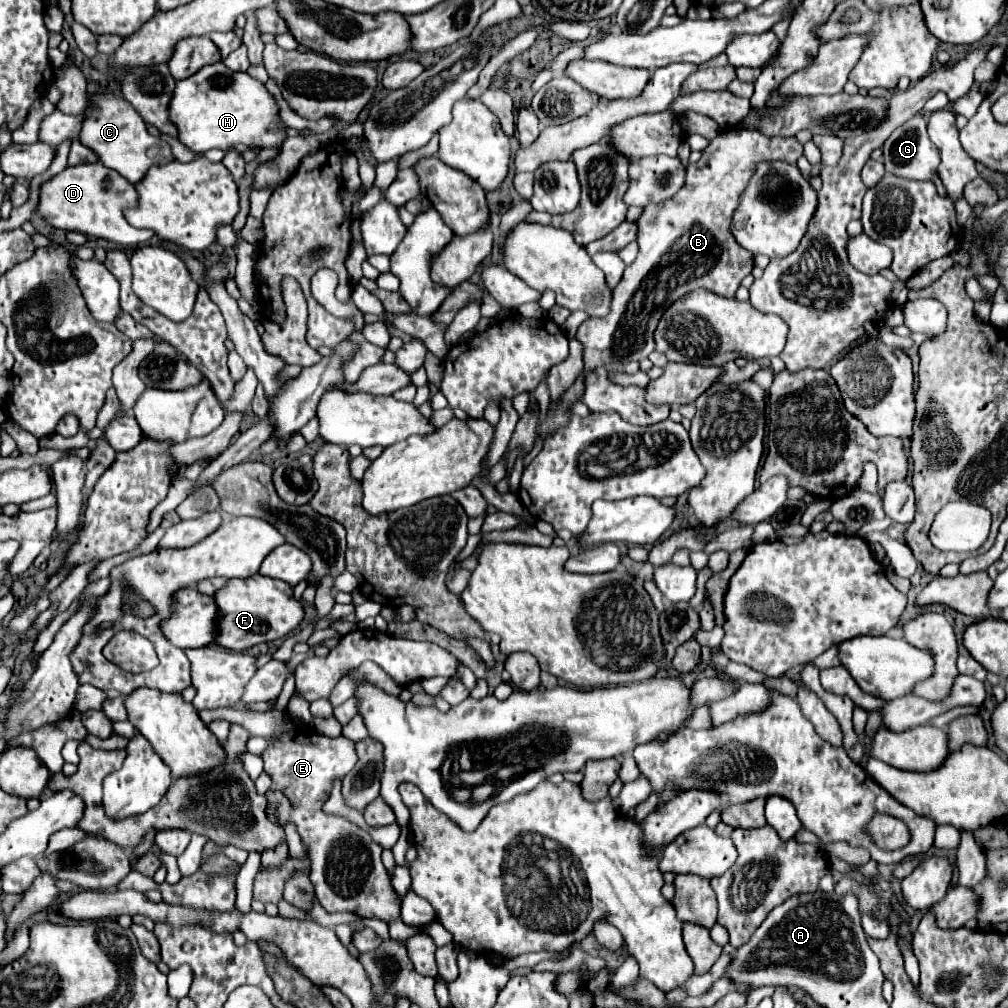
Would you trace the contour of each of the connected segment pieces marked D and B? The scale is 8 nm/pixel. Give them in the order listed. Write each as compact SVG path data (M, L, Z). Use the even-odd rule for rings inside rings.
M101 162L95 164L79 164L79 166L67 166L59 176L45 182L41 186L41 202L39 202L39 214L55 228L61 230L75 230L85 236L103 238L121 246L137 246L141 242L147 242L155 232L151 230L137 230L127 220L123 210L129 206L137 206L139 194L135 190L135 184L129 182L127 192L127 180L103 166Z
M743 128L743 130L729 130L721 132L705 150L697 164L687 168L687 182L671 200L645 206L643 214L637 218L637 244L639 254L633 264L629 264L623 272L621 282L615 288L615 298L611 302L611 312L607 318L587 318L579 330L577 340L585 346L585 368L583 372L593 370L603 362L611 362L615 358L623 358L623 362L643 360L655 350L653 332L657 322L661 320L663 312L671 306L671 302L683 298L695 288L713 290L719 296L735 296L741 280L753 270L753 254L741 248L731 234L731 218L735 208L739 206L741 194L745 192L755 168L759 162L775 162L785 160L795 164L797 158L803 154L803 146L795 138L767 138L757 130Z

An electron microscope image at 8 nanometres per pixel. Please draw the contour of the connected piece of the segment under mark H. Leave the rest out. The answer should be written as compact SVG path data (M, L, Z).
M223 62L203 66L197 74L187 80L179 80L171 106L169 118L179 128L179 140L195 152L205 152L211 148L229 150L235 144L247 144L253 148L279 148L287 138L287 126L279 116L279 106L273 94L265 88L263 82L251 78L247 72L233 72Z

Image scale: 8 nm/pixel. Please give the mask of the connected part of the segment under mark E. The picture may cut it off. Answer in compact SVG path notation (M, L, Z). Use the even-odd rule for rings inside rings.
M287 718L267 740L269 746L261 758L265 760L265 772L271 776L273 784L265 796L269 806L275 806L279 826L293 824L307 846L311 858L309 878L321 906L327 912L351 912L361 918L379 918L387 924L397 920L401 896L391 886L391 876L381 862L383 848L373 842L367 830L343 816L323 810L333 782L343 780L357 762L355 742L345 736L323 736L315 732L311 724L293 718Z

